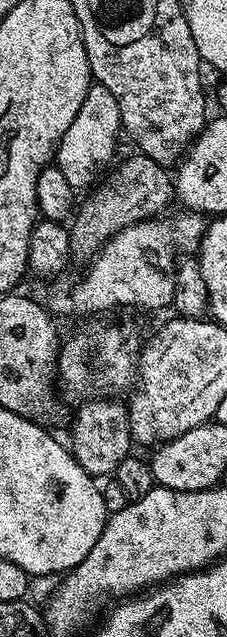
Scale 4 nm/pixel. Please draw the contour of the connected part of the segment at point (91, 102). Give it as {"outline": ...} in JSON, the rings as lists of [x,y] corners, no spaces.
{"outline":[[[99,82],[90,84],[87,96],[79,107],[79,113],[61,138],[55,156],[55,165],[75,191],[94,186],[102,173],[112,164],[117,135],[120,136],[121,128],[118,101],[103,84]]]}

